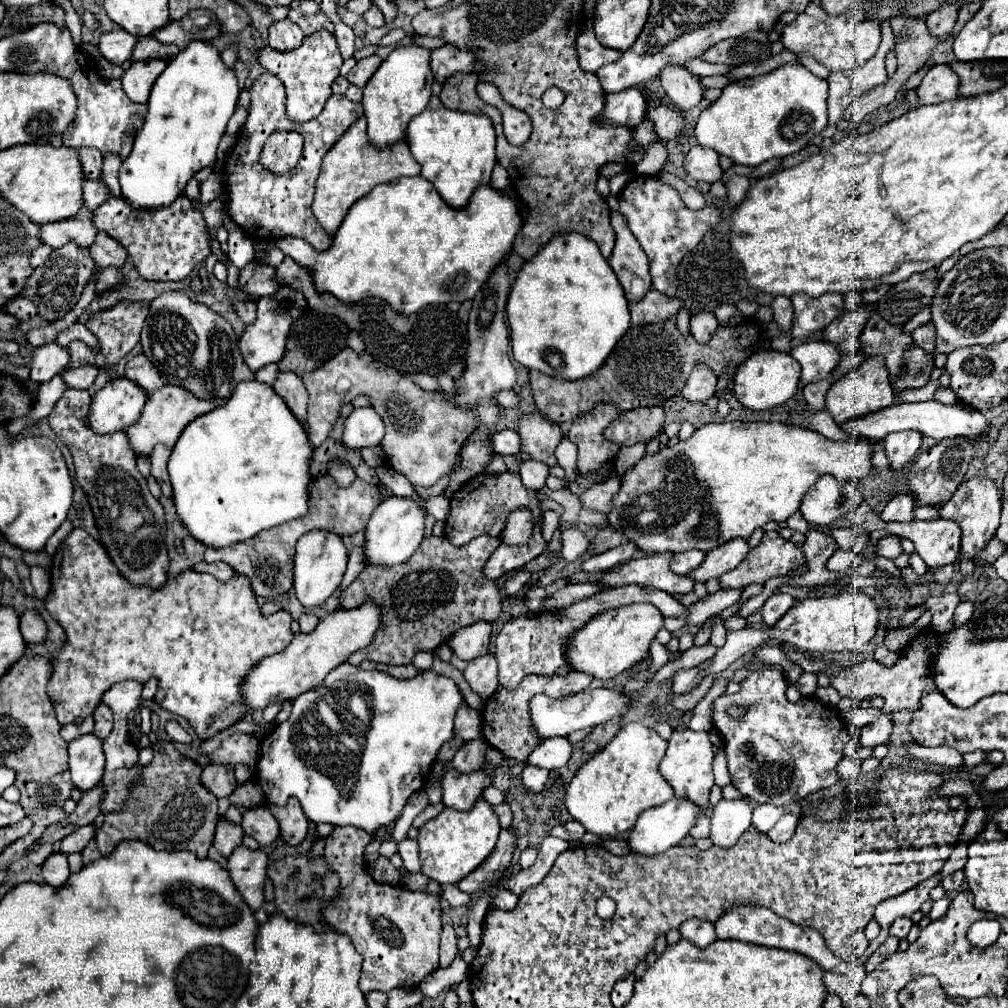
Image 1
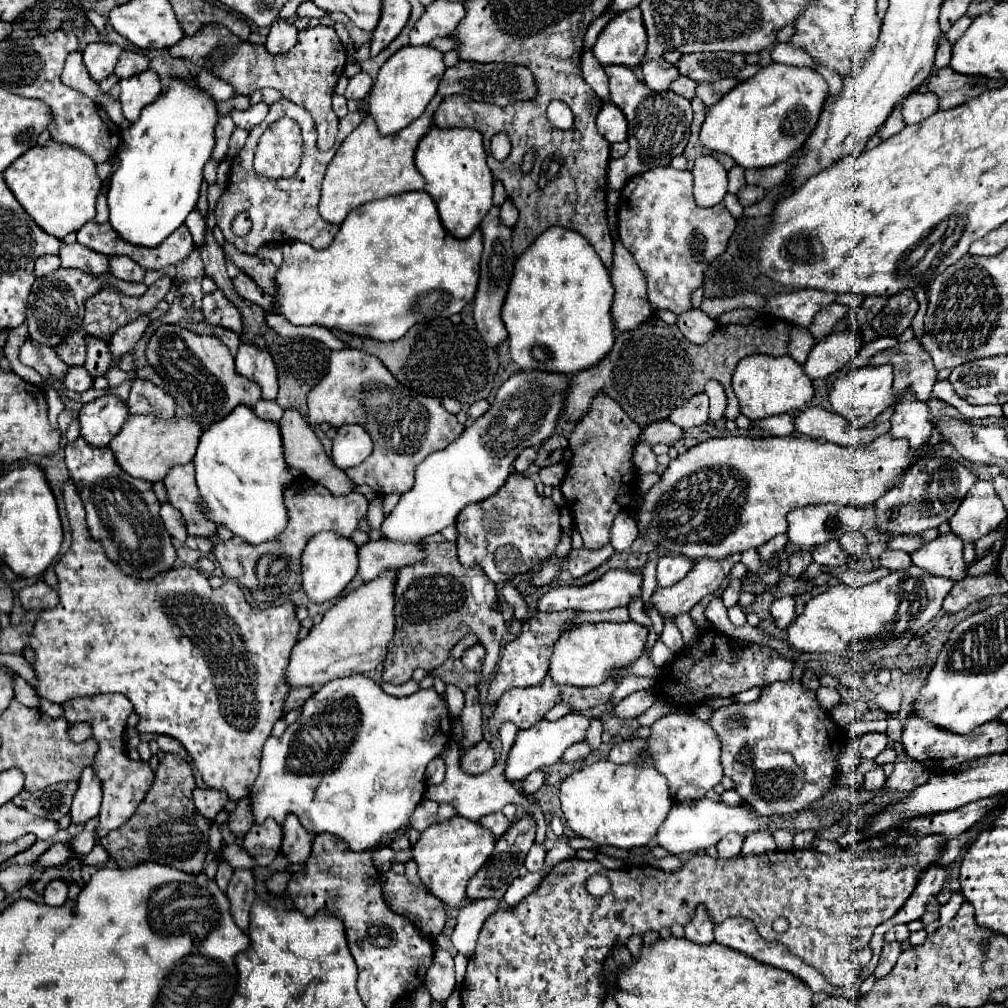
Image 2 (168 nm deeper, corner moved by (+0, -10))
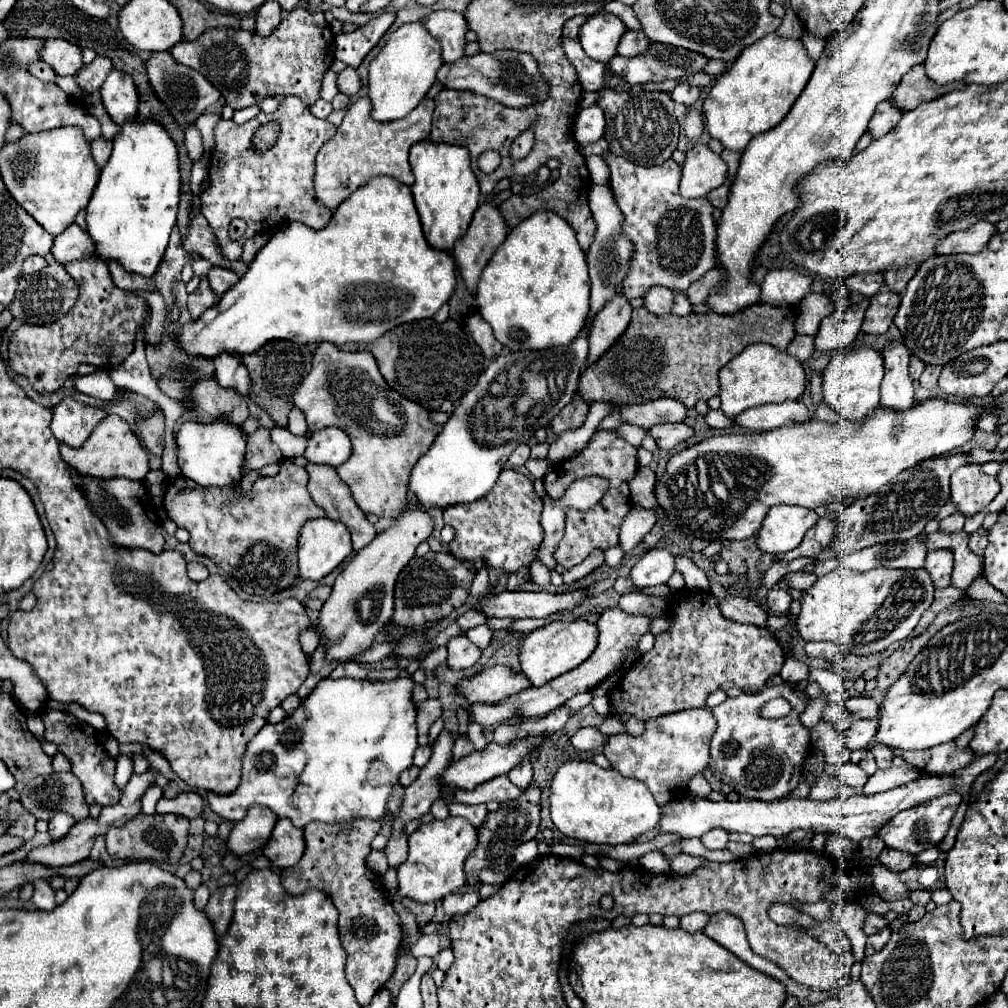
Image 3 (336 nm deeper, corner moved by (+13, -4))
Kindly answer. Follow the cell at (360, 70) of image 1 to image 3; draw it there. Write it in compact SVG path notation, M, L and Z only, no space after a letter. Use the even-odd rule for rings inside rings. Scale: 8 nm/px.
M344 68L342 72L338 72L338 76L336 76L336 86L338 86L338 90L340 92L344 92L346 96L352 96L352 94L356 94L358 90L360 90L360 76L358 76L358 72L354 70L354 68Z

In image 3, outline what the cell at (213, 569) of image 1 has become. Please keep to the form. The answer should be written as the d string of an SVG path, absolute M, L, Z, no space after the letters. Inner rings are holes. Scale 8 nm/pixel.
M188 562L188 564L186 564L186 572L188 572L188 576L190 576L194 582L202 582L202 580L208 578L208 570L206 570L206 566L200 564L200 562Z

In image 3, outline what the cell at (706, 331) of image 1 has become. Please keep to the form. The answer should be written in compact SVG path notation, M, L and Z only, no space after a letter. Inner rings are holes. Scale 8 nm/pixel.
M656 286L656 288L650 288L646 294L644 294L644 306L654 312L656 316L666 316L670 314L670 306L672 306L672 298L674 298L674 292L664 288L664 286Z

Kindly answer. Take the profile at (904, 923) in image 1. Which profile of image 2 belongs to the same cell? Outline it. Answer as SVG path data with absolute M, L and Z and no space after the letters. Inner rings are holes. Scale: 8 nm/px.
M901 924L901 926L893 926L887 934L885 934L885 940L887 942L903 942L903 940L907 940L909 938L909 928L905 926L905 924Z

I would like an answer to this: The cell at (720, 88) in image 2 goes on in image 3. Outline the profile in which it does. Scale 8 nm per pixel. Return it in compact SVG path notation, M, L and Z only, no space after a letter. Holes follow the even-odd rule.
M676 84L676 88L672 92L668 92L668 94L670 94L670 98L674 102L690 106L690 104L694 104L700 98L700 92L702 92L702 88L694 88L694 86L690 88L686 84Z

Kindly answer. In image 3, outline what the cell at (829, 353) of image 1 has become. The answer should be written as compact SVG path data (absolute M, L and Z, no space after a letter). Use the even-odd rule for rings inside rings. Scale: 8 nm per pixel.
M868 300L854 304L844 312L836 312L836 314L826 316L820 324L816 338L814 338L816 350L836 352L836 350L848 348L860 332L866 308L868 308Z

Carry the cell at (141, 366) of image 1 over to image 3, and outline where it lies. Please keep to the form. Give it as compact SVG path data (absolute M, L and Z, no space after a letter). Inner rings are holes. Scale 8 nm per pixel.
M154 412L154 416L138 422L138 432L142 436L142 442L146 444L148 452L154 456L162 456L164 450L164 414Z

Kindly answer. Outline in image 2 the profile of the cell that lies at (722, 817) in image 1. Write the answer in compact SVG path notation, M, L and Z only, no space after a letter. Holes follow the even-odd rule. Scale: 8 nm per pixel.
M731 832L731 834L727 834L725 838L721 838L721 842L717 844L719 858L733 858L733 856L741 854L743 840L745 840L745 836L741 836L741 834L737 834L737 832Z

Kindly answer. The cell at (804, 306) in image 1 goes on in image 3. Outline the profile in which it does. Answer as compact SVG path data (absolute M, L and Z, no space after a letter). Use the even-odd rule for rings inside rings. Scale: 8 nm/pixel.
M792 268L772 270L766 274L762 282L762 302L776 304L776 306L792 306L798 304L810 292L812 278L800 274Z

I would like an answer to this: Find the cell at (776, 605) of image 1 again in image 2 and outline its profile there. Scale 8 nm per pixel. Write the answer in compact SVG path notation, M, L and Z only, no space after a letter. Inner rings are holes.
M783 596L771 604L771 618L777 628L787 628L795 620L795 600L793 596Z

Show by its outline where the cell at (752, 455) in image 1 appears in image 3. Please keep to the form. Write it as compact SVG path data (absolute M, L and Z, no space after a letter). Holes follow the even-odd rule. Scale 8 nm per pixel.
M926 398L922 402L916 402L912 408L904 410L904 412L896 412L896 410L884 410L884 408L878 408L874 410L872 416L866 416L864 420L860 422L846 422L846 420L840 420L836 424L832 422L822 422L822 420L808 420L808 422L802 422L802 424L790 424L790 426L780 426L776 430L770 430L770 432L756 432L756 434L726 434L726 436L714 436L714 438L708 438L692 448L686 448L678 454L672 456L672 460L668 462L668 468L662 476L662 482L660 486L656 488L656 500L658 500L658 506L662 510L662 514L668 516L668 520L672 522L672 526L678 530L678 532L684 532L684 534L690 534L690 520L692 520L692 536L694 538L702 538L706 542L712 542L712 540L744 540L744 538L750 538L754 536L760 528L762 528L762 522L768 514L768 508L774 506L774 504L794 504L794 506L804 506L804 508L818 508L818 506L824 506L828 502L838 502L838 500L846 500L846 504L858 500L858 498L864 498L872 492L876 492L876 488L888 484L888 480L892 480L894 476L898 476L902 470L908 470L924 460L930 460L930 458L938 458L938 456L944 456L960 446L964 446L974 430L976 430L976 422L982 414L982 410L986 412L998 412L998 406L990 404L990 406L976 406L976 404L958 404L958 402L948 402L948 400L942 400L942 398Z

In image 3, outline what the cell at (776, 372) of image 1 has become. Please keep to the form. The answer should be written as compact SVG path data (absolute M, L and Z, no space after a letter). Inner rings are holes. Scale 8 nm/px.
M752 344L720 370L720 400L722 400L720 410L724 412L724 416L732 418L754 406L798 400L804 388L806 388L806 374L798 358L770 344Z

